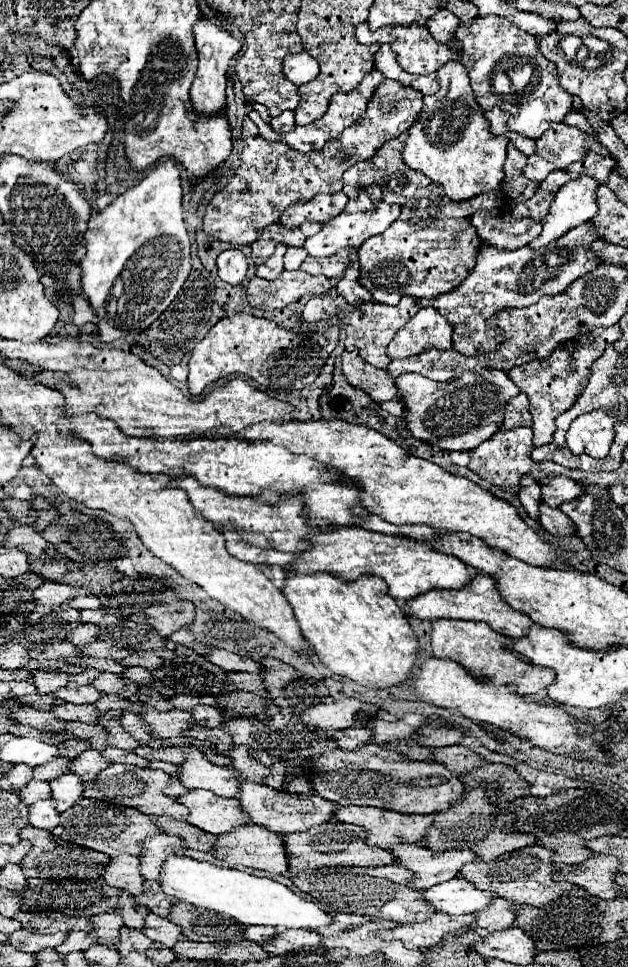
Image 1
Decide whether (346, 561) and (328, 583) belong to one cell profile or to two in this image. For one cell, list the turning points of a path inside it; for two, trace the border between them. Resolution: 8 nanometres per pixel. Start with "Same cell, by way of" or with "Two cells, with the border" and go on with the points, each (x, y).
Two cells, with the border (289, 568), (298, 573), (329, 571), (331, 574), (336, 574), (339, 578), (345, 580), (359, 579), (364, 573), (382, 576), (388, 586), (389, 596)

